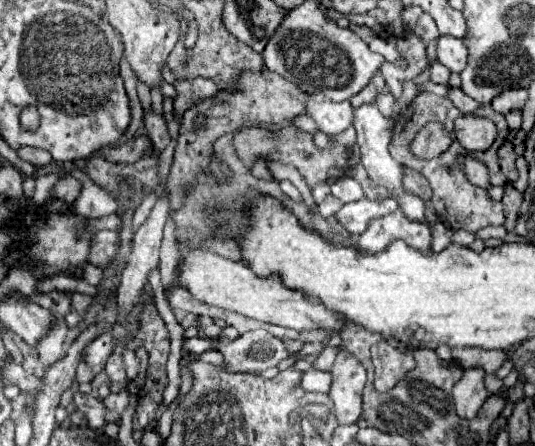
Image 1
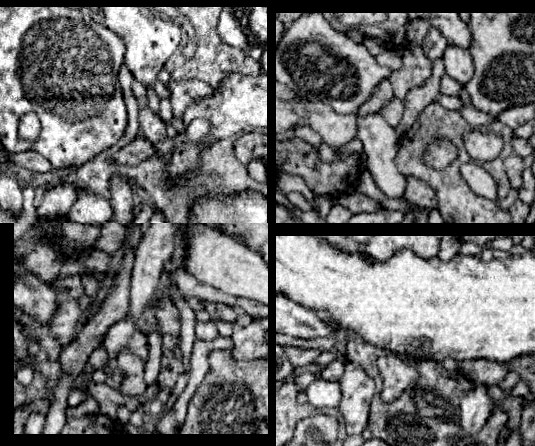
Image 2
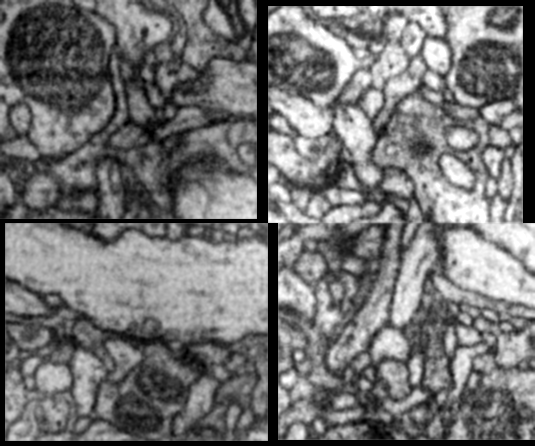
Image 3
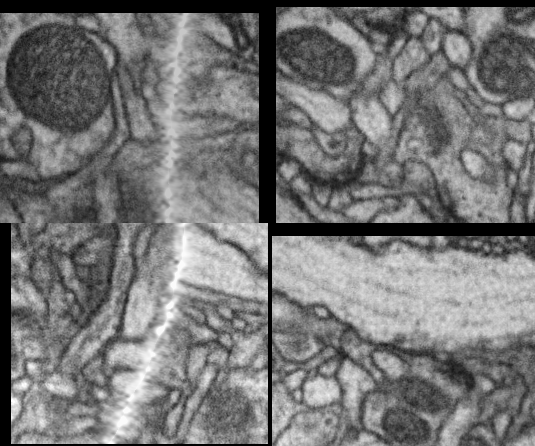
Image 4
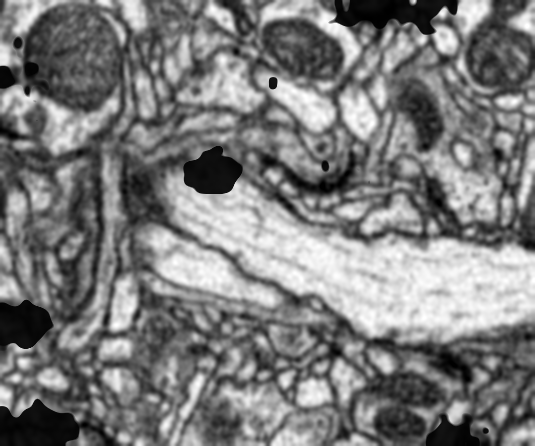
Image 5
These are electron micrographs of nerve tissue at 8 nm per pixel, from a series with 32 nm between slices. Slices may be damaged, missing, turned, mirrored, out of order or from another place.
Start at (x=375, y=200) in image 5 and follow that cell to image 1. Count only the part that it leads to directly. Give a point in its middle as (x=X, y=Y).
(x=357, y=216)

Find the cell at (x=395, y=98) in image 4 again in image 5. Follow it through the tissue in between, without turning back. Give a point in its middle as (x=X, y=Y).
(x=379, y=88)

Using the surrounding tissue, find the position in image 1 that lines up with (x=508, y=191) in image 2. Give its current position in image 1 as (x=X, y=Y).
(x=500, y=179)

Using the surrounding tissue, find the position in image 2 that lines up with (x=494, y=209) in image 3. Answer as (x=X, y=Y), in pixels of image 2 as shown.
(x=515, y=216)

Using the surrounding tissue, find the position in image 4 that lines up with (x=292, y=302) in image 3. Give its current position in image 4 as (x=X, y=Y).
(x=24, y=310)

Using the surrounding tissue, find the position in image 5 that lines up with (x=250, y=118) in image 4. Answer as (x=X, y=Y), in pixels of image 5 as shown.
(x=252, y=113)

